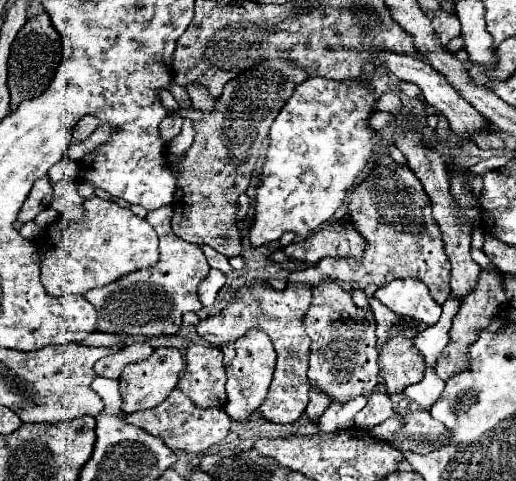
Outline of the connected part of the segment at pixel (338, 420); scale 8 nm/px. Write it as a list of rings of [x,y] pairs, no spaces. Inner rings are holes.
[[[356,396],[348,402],[338,402],[332,400],[330,406],[326,408],[326,412],[320,416],[318,426],[322,432],[336,432],[336,430],[344,430],[354,426],[352,418],[366,406],[366,398],[364,396]]]

